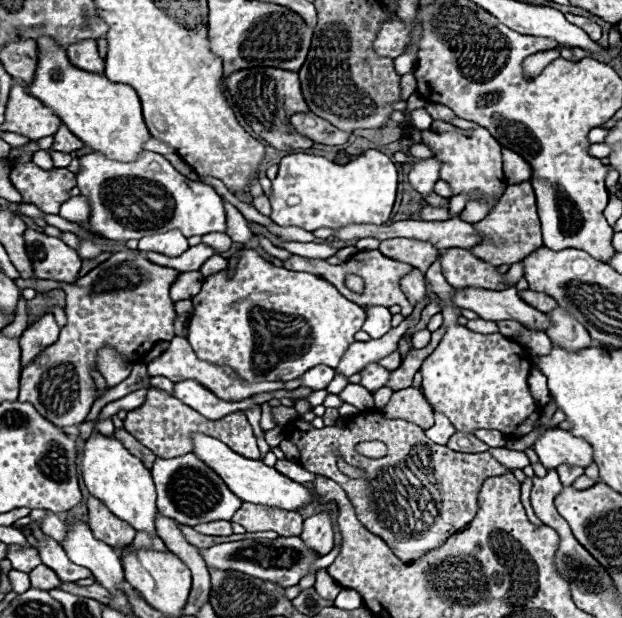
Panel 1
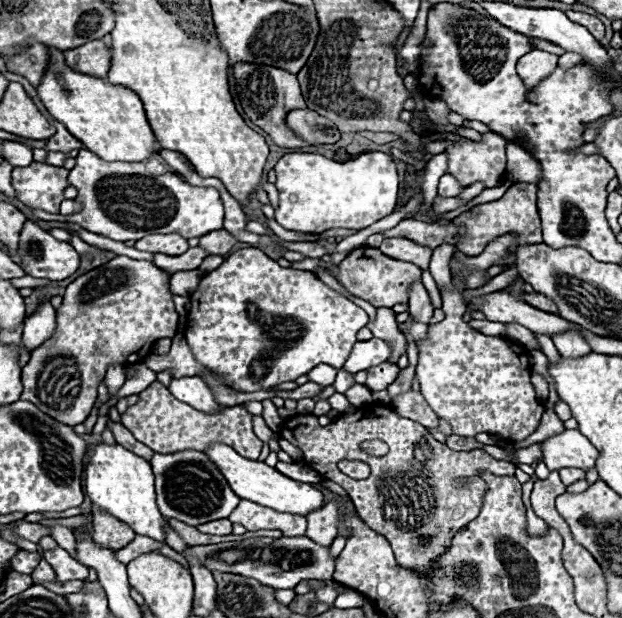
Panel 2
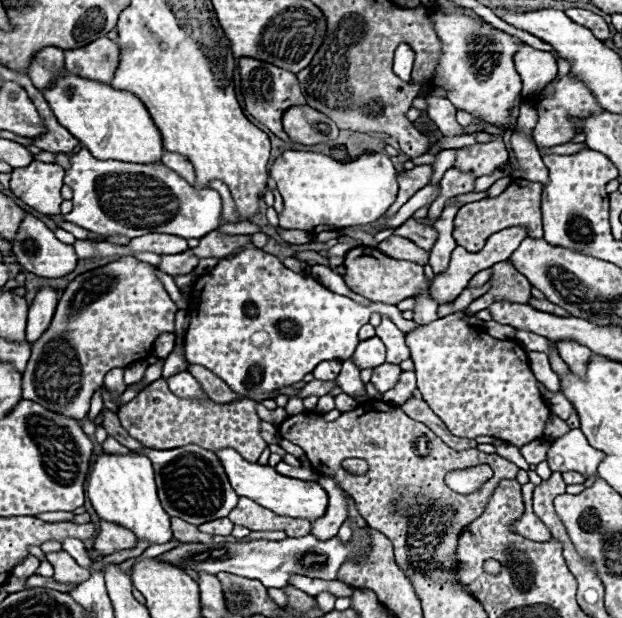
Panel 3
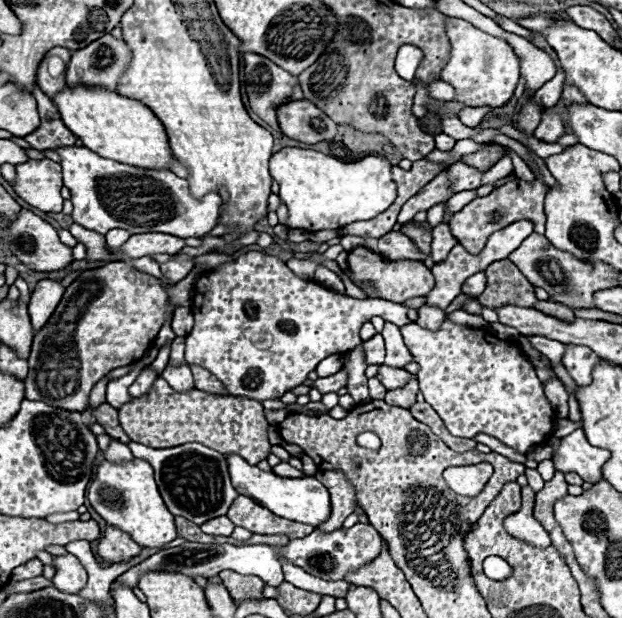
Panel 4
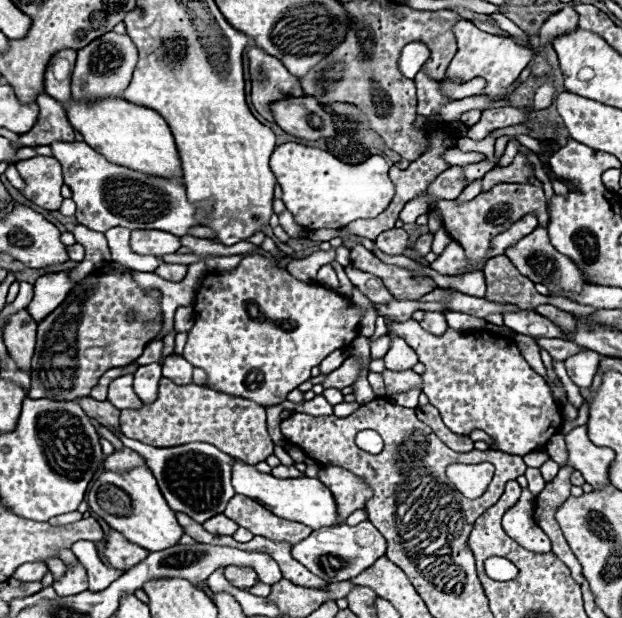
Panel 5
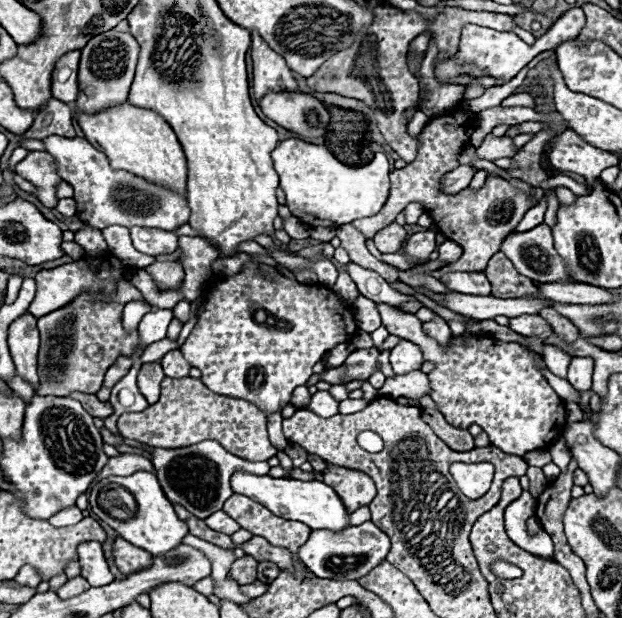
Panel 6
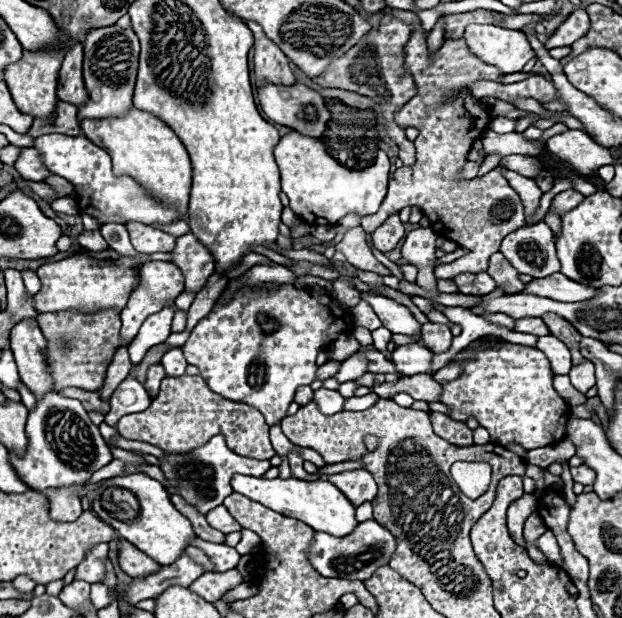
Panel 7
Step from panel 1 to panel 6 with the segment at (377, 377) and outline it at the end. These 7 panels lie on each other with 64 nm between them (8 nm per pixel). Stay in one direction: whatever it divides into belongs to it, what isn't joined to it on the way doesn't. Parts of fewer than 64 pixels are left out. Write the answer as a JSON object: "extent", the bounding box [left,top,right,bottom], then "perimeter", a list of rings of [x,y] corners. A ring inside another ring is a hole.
{"extent":[378,372,430,400],"perimeter":[[[422,372],[394,374],[392,378],[386,378],[386,384],[378,390],[378,396],[388,396],[392,400],[400,396],[422,398],[426,394],[430,394],[430,386],[428,386],[428,376]]]}

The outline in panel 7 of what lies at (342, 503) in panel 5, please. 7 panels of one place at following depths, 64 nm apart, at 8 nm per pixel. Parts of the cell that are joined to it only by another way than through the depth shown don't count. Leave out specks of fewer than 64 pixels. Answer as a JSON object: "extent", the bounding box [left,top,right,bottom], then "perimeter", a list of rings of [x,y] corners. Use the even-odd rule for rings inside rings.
{"extent":[328,468,376,506],"perimeter":[[[364,468],[330,474],[328,482],[336,484],[336,488],[340,488],[340,492],[344,492],[344,496],[348,496],[348,500],[352,500],[352,506],[372,502],[376,496],[376,482],[374,482],[372,474]]]}

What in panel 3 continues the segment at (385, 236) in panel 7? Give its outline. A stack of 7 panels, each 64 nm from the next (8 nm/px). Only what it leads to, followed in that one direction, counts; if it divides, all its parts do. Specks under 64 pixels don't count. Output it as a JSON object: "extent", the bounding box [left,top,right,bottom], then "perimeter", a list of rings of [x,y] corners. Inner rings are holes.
{"extent":[378,236,430,266],"perimeter":[[[388,236],[384,242],[378,244],[378,250],[396,260],[412,260],[422,266],[428,264],[428,256],[430,256],[426,250],[418,248],[412,240],[402,238],[402,236]]]}

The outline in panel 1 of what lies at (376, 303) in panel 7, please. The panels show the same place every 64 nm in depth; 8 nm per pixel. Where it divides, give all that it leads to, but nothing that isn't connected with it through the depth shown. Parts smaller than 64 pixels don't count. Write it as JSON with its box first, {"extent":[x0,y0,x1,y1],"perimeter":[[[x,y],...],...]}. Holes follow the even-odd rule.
{"extent":[422,258,540,434],"perimeter":[[[440,258],[428,268],[426,278],[432,290],[446,302],[444,310],[444,326],[446,334],[442,336],[436,350],[424,360],[422,386],[428,402],[442,414],[450,418],[458,432],[474,432],[478,428],[500,430],[502,434],[516,434],[528,428],[532,432],[532,424],[540,418],[540,406],[534,402],[528,390],[528,372],[532,368],[528,350],[508,340],[502,334],[478,334],[468,330],[466,326],[454,324],[460,316],[450,300],[452,286],[442,276]]]}

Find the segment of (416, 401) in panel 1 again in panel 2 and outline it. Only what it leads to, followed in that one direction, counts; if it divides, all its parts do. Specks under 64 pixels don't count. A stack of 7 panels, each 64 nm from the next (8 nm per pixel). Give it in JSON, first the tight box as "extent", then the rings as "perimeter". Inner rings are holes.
{"extent":[390,388,438,428],"perimeter":[[[412,388],[408,392],[396,396],[390,402],[390,408],[400,416],[408,416],[410,420],[416,420],[416,422],[424,424],[424,428],[436,428],[438,426],[438,416],[426,404],[424,396],[416,390],[412,390]]]}

